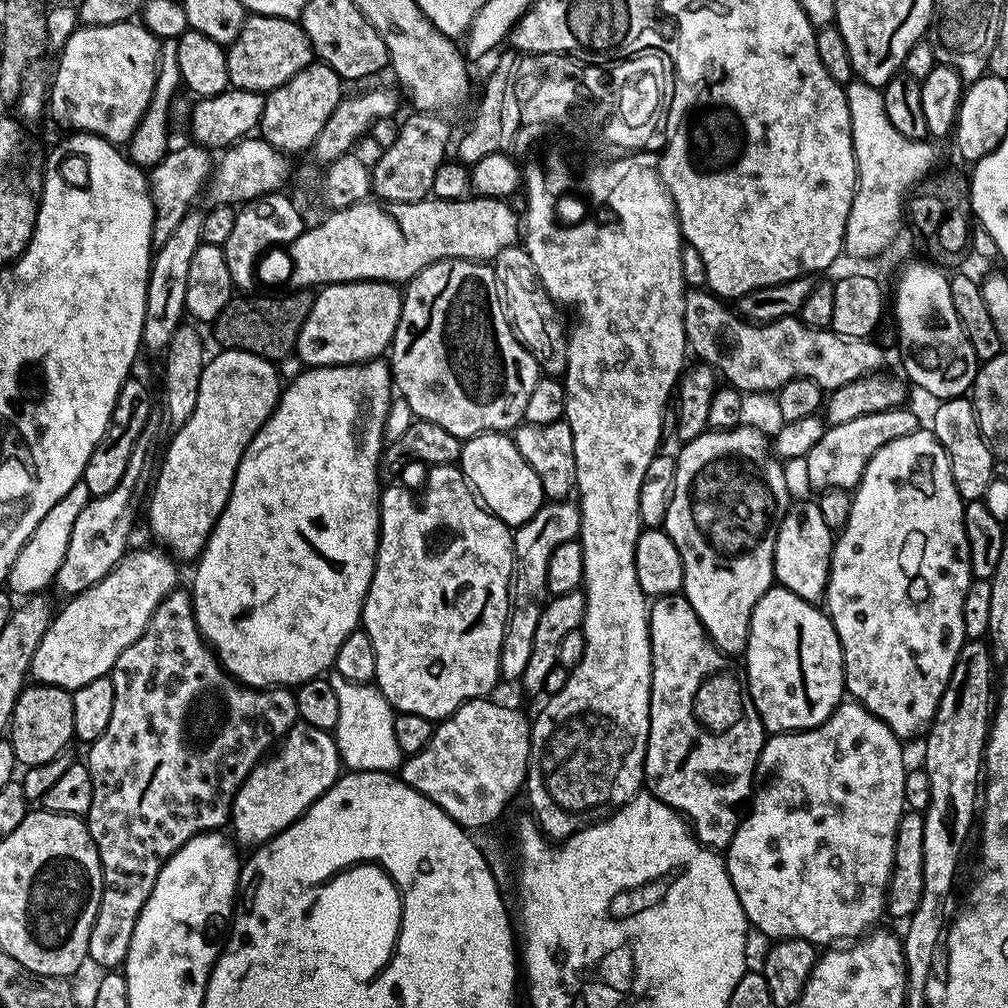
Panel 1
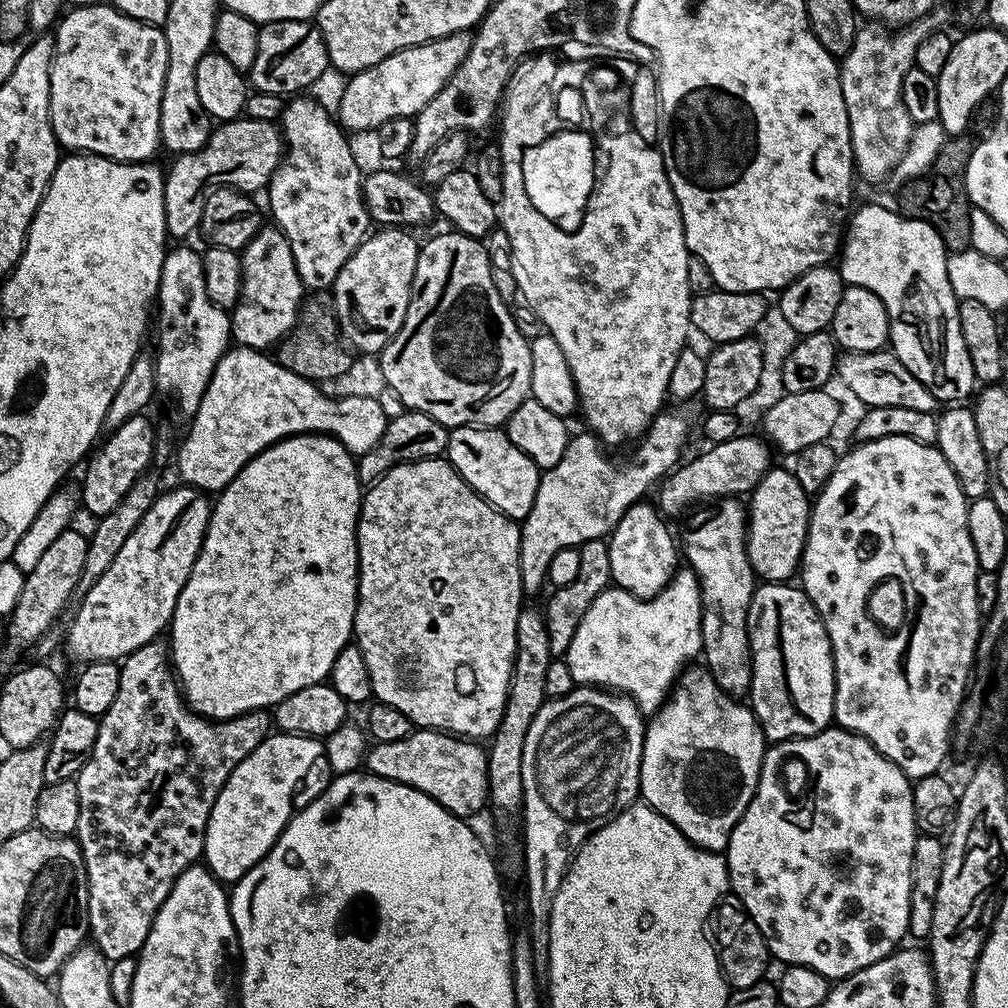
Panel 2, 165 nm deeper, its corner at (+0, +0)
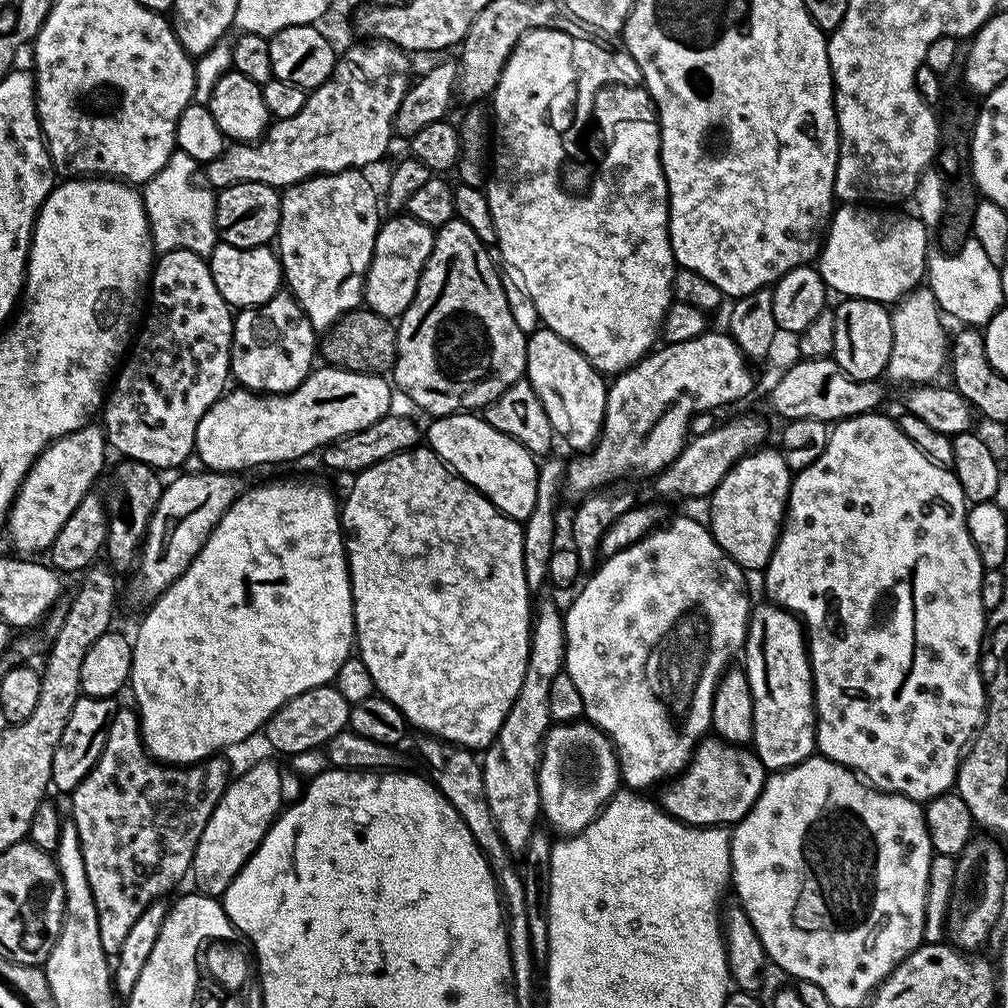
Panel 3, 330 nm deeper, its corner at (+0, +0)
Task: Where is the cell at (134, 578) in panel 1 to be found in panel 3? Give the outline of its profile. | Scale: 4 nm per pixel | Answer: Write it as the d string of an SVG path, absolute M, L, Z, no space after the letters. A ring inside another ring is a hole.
M199 471L188 472L185 476L180 476L177 480L167 481L164 484L164 492L158 498L158 506L148 523L148 532L144 535L144 546L140 549L138 567L131 577L133 580L128 584L130 603L148 606L152 601L157 600L191 566L196 555L202 550L202 546L210 538L214 526L218 526L218 522L226 514L226 510L240 497L240 493L245 491L246 484L240 481L239 475L231 472Z

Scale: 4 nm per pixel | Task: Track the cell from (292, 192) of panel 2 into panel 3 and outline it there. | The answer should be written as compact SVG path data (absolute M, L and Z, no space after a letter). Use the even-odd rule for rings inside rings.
M360 170L326 172L283 189L280 197L280 229L274 244L284 271L284 284L318 330L331 328L346 313L364 304L364 276L374 254L376 231L382 223L381 201L376 201L376 192L364 175Z

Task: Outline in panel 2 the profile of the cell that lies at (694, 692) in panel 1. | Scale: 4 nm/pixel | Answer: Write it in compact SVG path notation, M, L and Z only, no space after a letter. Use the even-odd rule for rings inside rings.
M695 667L681 672L664 705L647 721L640 763L640 796L643 803L666 817L691 844L707 852L723 853L734 826L756 793L766 741L751 707L726 694L707 667Z

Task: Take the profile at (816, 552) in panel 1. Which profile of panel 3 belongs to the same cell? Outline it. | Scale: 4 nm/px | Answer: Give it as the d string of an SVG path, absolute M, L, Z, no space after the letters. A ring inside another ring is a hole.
M768 447L749 452L732 465L712 492L712 505L706 517L718 546L722 546L728 557L745 570L767 568L776 549L780 529L784 526L784 513L788 511L794 473L786 466L779 450Z

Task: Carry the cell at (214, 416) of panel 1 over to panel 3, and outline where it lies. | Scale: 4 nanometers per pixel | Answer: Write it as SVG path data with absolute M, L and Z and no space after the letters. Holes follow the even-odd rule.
M320 366L309 372L307 378L292 392L261 394L236 386L225 391L218 402L214 402L214 406L202 414L202 422L198 422L196 431L194 456L204 463L201 465L205 469L233 474L243 473L243 468L260 468L263 464L284 464L287 460L300 460L312 451L315 453L323 449L325 444L346 434L354 434L378 422L378 418L389 415L392 392L394 393L393 385L383 375L347 372L331 366Z

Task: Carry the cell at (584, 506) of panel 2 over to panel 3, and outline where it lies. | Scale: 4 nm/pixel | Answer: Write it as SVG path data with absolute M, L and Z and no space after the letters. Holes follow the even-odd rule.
M709 330L700 336L690 338L690 342L665 343L648 353L632 368L619 373L616 381L608 384L606 414L600 431L600 439L591 450L573 455L566 464L567 491L591 494L609 487L611 480L619 476L655 477L673 458L684 449L689 439L689 424L700 412L719 410L723 404L732 404L752 392L752 372L750 361L732 341L727 331Z

